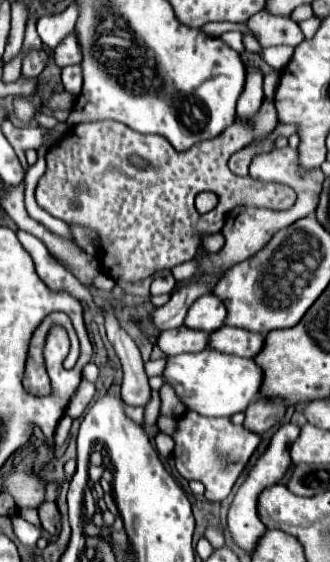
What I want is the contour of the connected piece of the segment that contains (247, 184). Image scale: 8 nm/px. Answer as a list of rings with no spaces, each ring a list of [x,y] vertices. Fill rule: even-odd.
[[[264,101],[260,107],[260,113],[256,115],[258,125],[240,125],[240,121],[234,121],[220,137],[212,141],[202,141],[200,145],[188,149],[188,151],[176,151],[164,137],[152,137],[142,135],[126,125],[120,125],[118,121],[94,121],[94,123],[80,123],[68,131],[56,145],[48,149],[46,155],[46,173],[40,177],[36,185],[36,203],[50,213],[52,217],[58,217],[66,221],[68,225],[80,225],[88,227],[98,233],[100,237],[100,263],[102,271],[114,279],[138,283],[146,277],[152,277],[160,271],[170,271],[172,267],[192,261],[202,245],[204,235],[220,233],[224,225],[224,217],[228,211],[232,211],[236,205],[260,205],[268,209],[288,209],[296,201],[296,193],[288,189],[286,185],[264,185],[258,181],[252,181],[250,177],[236,177],[228,169],[228,159],[232,153],[244,149],[252,139],[268,135],[276,125],[276,109],[272,101]],[[138,155],[146,161],[146,167],[140,169],[130,163],[128,157]],[[210,191],[218,195],[218,205],[206,213],[200,215],[194,207],[194,199],[198,193]]]

